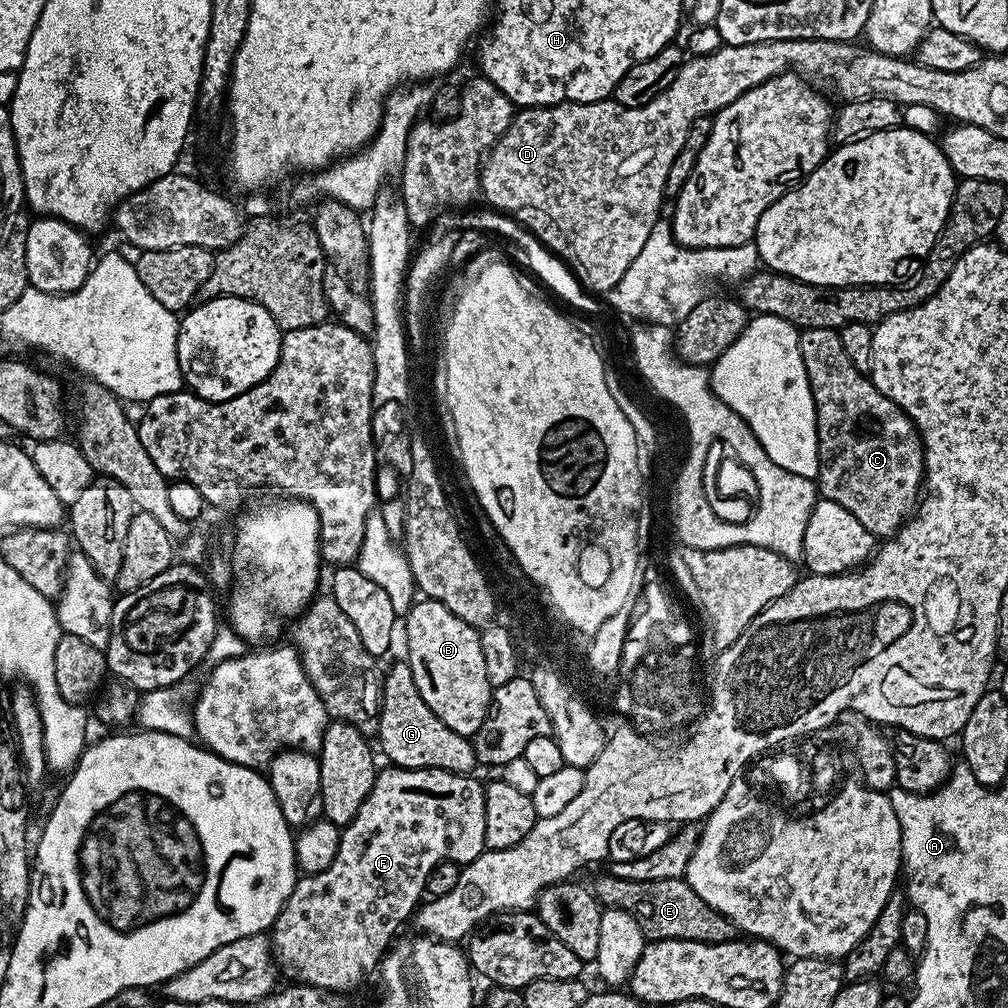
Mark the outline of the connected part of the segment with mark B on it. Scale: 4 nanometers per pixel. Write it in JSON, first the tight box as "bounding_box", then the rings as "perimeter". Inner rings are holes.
{"bounding_box":[402,598,493,738],"perimeter":[[[427,598],[417,599],[404,621],[402,632],[404,628],[404,636],[408,639],[406,663],[414,674],[414,686],[418,686],[422,702],[426,702],[426,706],[430,706],[450,730],[469,738],[475,737],[492,704],[493,690],[490,678],[486,678],[479,631],[462,622],[458,614],[450,614],[442,602]]]}

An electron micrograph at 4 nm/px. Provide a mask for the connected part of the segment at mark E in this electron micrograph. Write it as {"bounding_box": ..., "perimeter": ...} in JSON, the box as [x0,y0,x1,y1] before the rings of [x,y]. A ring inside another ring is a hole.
{"bounding_box":[594,874,738,944],"perimeter":[[[605,874],[597,882],[594,892],[605,901],[605,905],[626,910],[638,922],[642,934],[649,941],[654,940],[689,940],[703,944],[721,944],[737,939],[738,929],[721,912],[714,910],[681,879],[632,881],[620,880],[611,874]]]}

